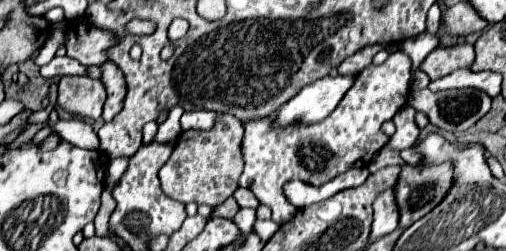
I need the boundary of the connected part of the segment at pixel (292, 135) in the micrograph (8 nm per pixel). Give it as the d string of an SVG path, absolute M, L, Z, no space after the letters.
M394 51L382 65L370 65L356 77L352 89L348 89L326 121L310 127L290 125L286 129L272 129L270 119L244 123L244 171L240 175L240 187L252 189L258 201L272 209L272 221L278 225L292 221L298 207L284 197L284 185L298 179L318 187L352 169L356 163L366 167L388 141L388 135L380 131L380 125L392 119L394 113L406 105L406 97L410 93L408 79L410 59L404 53Z

